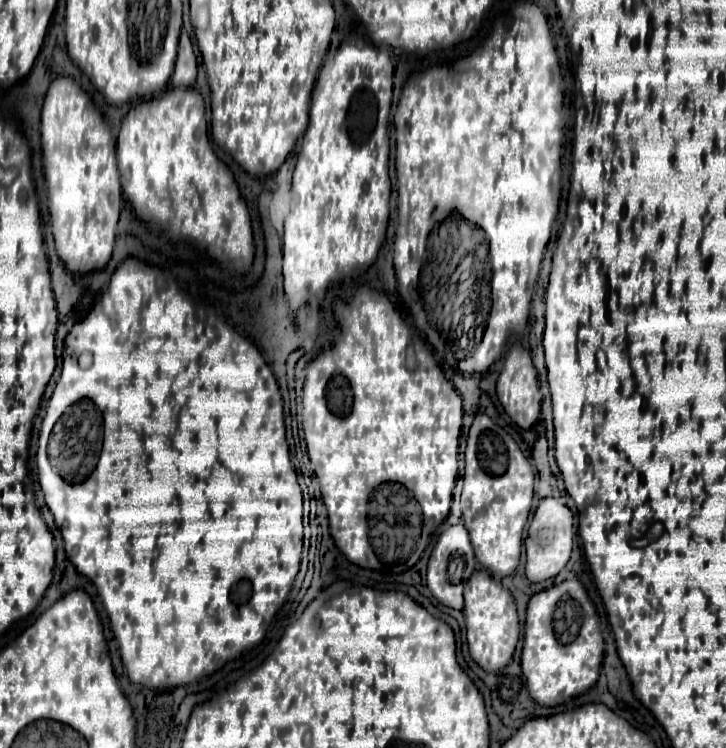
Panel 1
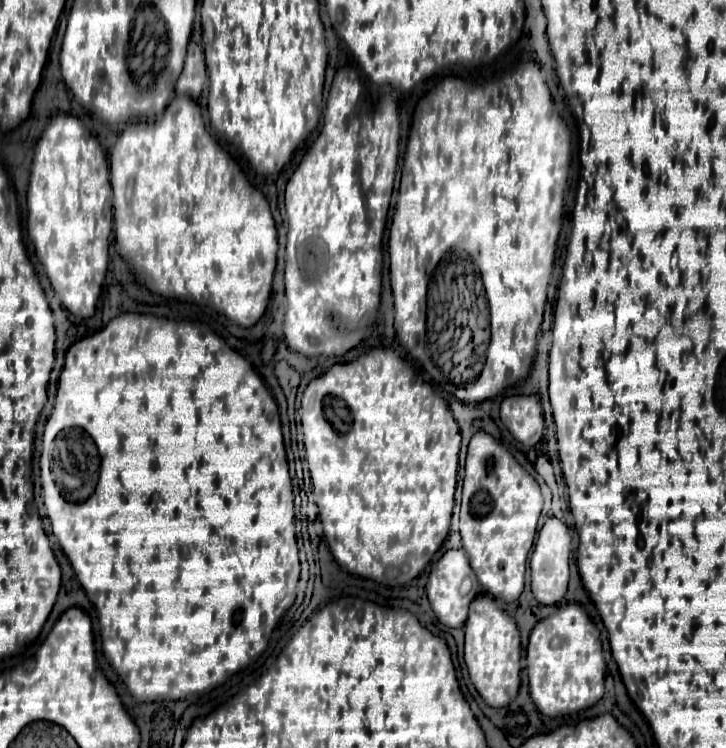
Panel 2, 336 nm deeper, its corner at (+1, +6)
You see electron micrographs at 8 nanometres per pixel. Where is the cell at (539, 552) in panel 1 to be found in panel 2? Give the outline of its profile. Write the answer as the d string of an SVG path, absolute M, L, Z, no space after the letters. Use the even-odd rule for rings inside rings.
M547 518L529 560L531 590L539 604L555 606L563 600L567 592L567 582L569 582L569 554L571 554L571 536L567 532L567 526L557 518Z

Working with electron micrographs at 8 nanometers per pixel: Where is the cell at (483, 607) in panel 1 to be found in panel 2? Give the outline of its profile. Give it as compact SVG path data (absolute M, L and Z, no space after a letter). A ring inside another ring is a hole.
M479 594L469 608L469 618L463 627L465 633L464 660L469 678L481 698L491 708L503 708L515 700L521 684L521 636L515 620L497 608L495 600Z

